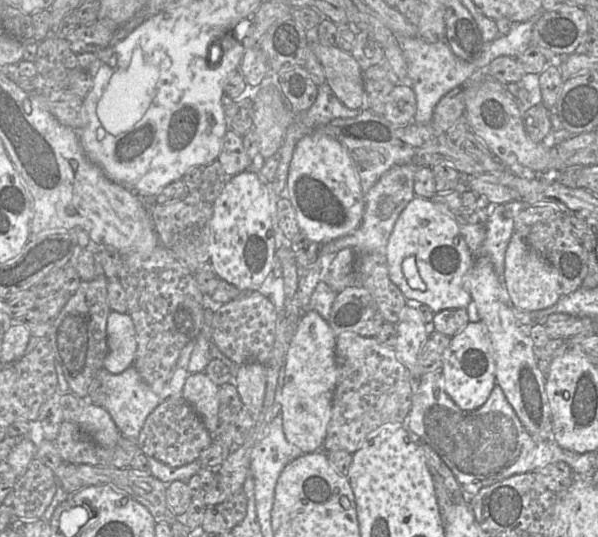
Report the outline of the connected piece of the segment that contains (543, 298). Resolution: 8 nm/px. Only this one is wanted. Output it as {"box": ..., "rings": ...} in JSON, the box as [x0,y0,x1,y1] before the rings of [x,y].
{"box":[501,232,562,311],"rings":[[[516,232],[513,233],[505,254],[501,275],[503,287],[512,306],[523,311],[539,311],[553,306],[562,296],[558,270],[540,254],[531,249]]]}

